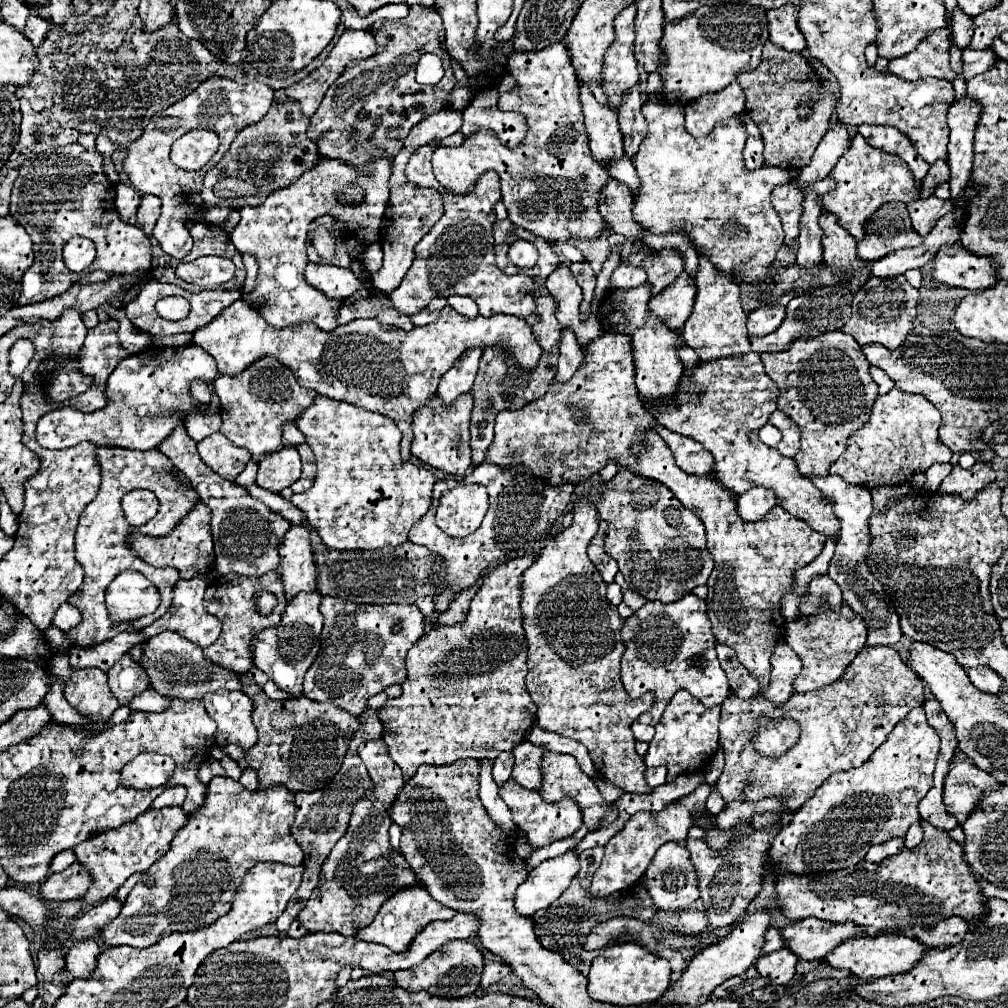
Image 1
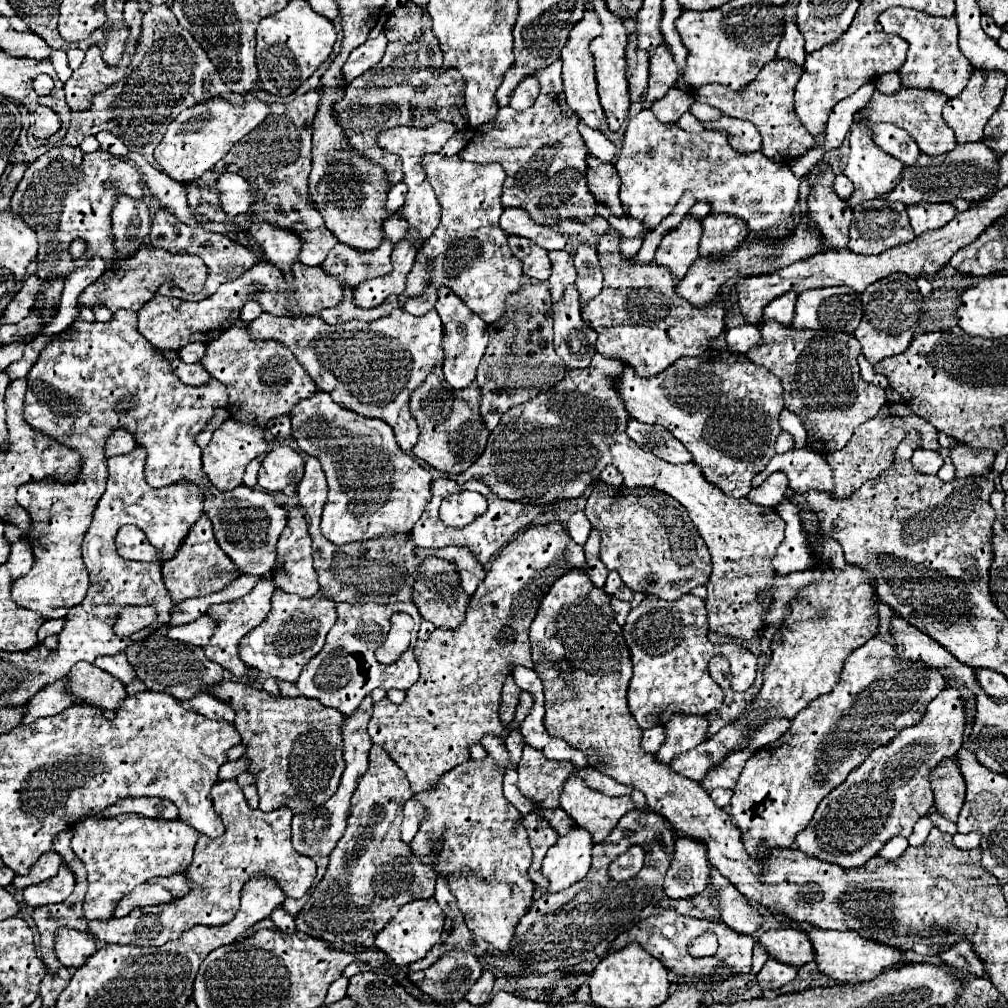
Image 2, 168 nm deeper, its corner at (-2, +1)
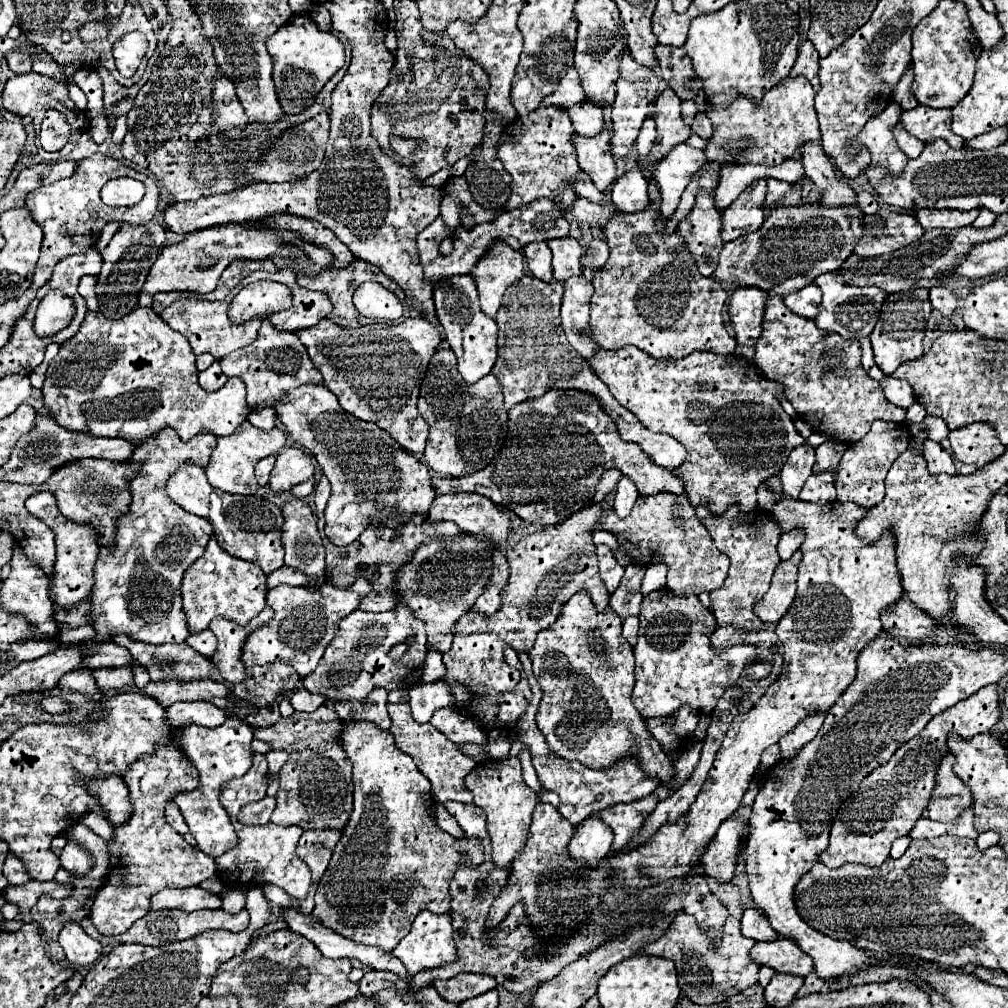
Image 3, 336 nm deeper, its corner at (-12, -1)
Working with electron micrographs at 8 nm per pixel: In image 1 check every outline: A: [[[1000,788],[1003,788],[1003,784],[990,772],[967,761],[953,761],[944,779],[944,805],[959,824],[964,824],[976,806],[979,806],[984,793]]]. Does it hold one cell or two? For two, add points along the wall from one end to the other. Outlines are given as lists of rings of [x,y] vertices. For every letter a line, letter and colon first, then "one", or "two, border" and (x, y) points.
A: one

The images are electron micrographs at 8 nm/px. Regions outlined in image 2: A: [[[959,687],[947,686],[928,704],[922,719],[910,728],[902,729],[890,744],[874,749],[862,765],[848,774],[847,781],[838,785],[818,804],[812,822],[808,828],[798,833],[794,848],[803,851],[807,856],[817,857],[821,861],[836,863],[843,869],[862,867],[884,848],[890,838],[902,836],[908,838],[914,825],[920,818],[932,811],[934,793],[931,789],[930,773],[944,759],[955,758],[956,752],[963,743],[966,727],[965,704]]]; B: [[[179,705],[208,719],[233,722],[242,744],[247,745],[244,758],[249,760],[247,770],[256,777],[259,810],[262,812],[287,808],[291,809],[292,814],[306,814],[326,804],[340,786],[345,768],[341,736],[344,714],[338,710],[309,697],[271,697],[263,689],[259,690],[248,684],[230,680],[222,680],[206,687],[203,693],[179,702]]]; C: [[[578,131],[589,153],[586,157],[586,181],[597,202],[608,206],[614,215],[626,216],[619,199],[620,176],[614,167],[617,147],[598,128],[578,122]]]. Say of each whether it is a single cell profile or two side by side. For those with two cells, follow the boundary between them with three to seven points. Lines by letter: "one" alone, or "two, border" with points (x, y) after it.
A: one
B: two, border (203, 692), (208, 692), (225, 702), (234, 713), (233, 721)
C: two, border (589, 153), (592, 153), (601, 160), (612, 163)

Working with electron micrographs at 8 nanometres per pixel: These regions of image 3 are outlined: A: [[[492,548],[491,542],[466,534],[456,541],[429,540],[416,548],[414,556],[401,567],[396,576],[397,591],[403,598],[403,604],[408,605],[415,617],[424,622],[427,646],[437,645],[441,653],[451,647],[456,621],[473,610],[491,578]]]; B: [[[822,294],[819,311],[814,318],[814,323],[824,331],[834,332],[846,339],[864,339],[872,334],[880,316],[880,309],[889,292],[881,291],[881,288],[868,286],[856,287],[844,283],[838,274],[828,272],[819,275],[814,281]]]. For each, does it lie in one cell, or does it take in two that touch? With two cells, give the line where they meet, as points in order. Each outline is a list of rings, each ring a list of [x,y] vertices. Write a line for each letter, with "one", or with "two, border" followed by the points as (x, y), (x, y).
A: one
B: one

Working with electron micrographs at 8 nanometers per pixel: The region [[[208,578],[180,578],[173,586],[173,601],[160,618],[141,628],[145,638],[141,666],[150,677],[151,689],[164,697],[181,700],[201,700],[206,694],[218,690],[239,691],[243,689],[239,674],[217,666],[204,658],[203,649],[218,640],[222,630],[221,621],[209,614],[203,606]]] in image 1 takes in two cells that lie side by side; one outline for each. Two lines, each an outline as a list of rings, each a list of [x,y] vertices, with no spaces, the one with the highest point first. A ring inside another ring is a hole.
[[[205,577],[178,579],[176,585],[173,586],[173,601],[170,609],[160,618],[154,620],[152,624],[139,630],[145,641],[156,636],[156,634],[160,634],[160,632],[164,632],[164,630],[173,630],[173,632],[178,632],[178,634],[191,640],[203,649],[216,642],[222,630],[221,621],[216,616],[209,614],[203,606],[204,593],[208,582],[208,578]]]
[[[164,630],[145,641],[141,666],[150,677],[151,689],[174,700],[201,700],[206,694],[218,690],[243,689],[239,674],[208,661],[204,658],[203,648],[173,630]]]

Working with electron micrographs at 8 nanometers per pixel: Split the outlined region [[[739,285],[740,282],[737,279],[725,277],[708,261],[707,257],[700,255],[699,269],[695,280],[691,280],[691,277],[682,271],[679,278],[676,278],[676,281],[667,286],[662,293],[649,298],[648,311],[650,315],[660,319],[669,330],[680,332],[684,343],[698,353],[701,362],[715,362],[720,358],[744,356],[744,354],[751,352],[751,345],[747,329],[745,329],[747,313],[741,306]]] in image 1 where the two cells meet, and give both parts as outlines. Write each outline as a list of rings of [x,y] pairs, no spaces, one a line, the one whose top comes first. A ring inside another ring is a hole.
[[[700,255],[695,285],[697,294],[692,314],[689,314],[680,331],[684,343],[698,353],[701,362],[715,362],[720,358],[749,354],[751,345],[745,329],[747,313],[742,309],[740,302],[740,282],[733,277],[725,277],[707,257]]]
[[[682,271],[662,293],[649,298],[649,314],[660,319],[669,330],[680,332],[689,314],[692,314],[696,294],[695,280]]]

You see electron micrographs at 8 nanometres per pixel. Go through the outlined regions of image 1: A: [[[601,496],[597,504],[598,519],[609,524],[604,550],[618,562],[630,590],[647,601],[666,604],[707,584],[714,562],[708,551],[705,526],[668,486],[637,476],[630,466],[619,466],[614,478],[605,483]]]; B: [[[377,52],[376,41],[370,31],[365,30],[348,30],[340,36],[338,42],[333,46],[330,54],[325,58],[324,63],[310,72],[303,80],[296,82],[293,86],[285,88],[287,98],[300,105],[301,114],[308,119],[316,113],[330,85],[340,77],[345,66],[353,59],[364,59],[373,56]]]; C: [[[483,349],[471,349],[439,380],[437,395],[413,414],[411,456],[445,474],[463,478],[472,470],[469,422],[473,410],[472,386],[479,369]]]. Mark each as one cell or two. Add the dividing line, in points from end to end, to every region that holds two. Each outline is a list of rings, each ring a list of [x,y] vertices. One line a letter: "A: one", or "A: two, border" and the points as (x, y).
A: one
B: one
C: two, border (470, 393), (462, 394), (447, 404), (438, 395)

